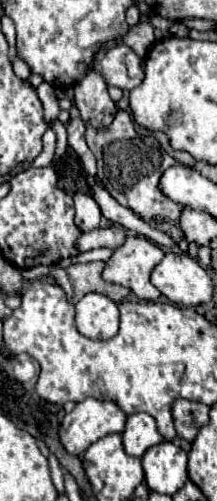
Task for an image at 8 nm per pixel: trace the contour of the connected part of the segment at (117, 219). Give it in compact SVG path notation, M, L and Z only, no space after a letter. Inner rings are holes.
M98 181L90 183L90 195L96 199L96 203L98 203L100 209L102 209L102 215L104 215L108 221L118 223L118 225L122 225L122 227L126 227L126 229L130 229L130 231L134 231L134 233L146 235L148 239L156 241L158 245L168 245L168 247L174 245L174 241L172 241L164 231L152 229L146 221L142 221L142 219L140 219L138 215L134 215L130 209L120 207L120 203L108 195L108 191L102 187L102 183L98 183Z

